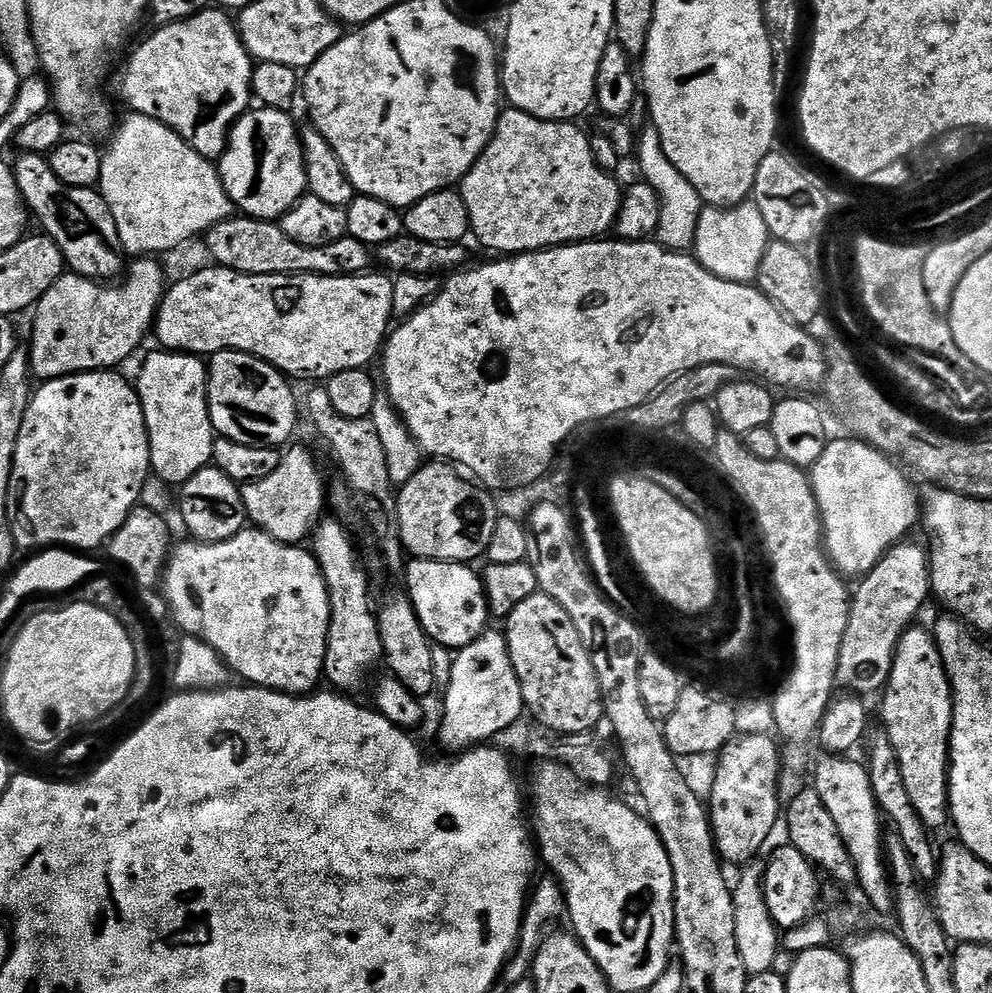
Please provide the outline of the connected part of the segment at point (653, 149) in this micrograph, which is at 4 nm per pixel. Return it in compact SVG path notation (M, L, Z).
M650 122L645 123L643 130L639 131L637 139L636 159L642 174L641 179L651 186L658 194L660 202L659 228L656 231L657 243L663 245L669 251L687 251L694 245L695 234L699 218L704 209L704 203L690 182L683 178L682 172L678 170L665 151L662 150L661 138L658 130Z

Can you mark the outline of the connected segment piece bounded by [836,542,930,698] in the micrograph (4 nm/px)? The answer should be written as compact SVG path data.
M901 542L892 545L888 553L873 566L872 571L859 581L860 584L850 596L846 634L842 634L842 650L838 650L837 685L845 684L849 693L861 698L868 698L871 692L879 693L887 685L888 675L892 669L892 657L896 643L908 631L912 620L920 612L924 599L930 596L930 577L928 574L929 553L920 544Z

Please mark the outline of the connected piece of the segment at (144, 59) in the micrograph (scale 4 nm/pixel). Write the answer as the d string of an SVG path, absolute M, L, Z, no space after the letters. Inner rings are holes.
M209 6L204 11L199 12L196 16L186 18L182 22L174 22L166 24L155 29L153 36L148 36L132 53L128 56L128 61L124 64L124 69L120 72L120 96L129 104L132 112L142 114L146 118L154 118L158 122L162 122L166 126L170 126L170 130L174 130L187 142L191 148L198 150L198 154L202 158L216 162L219 161L220 155L223 154L224 148L228 145L228 134L232 130L232 125L244 112L249 111L250 105L253 103L252 94L252 69L254 61L250 53L246 50L246 46L242 42L238 31L238 24L235 19L232 20L227 11L221 10L216 6Z

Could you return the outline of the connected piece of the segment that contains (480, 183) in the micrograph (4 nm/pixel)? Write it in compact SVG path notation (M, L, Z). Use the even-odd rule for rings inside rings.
M508 106L501 111L496 132L492 140L486 146L486 150L474 162L474 166L464 176L458 185L458 191L462 202L466 202L468 211L468 227L471 235L476 235L476 240L484 248L489 248L492 254L519 254L521 252L543 252L546 248L560 248L563 244L583 244L590 240L603 237L613 231L616 219L620 213L620 202L622 199L622 184L619 184L613 173L608 172L594 158L592 141L589 133L584 133L582 129L576 128L575 123L561 122L558 120L539 120L522 110Z

